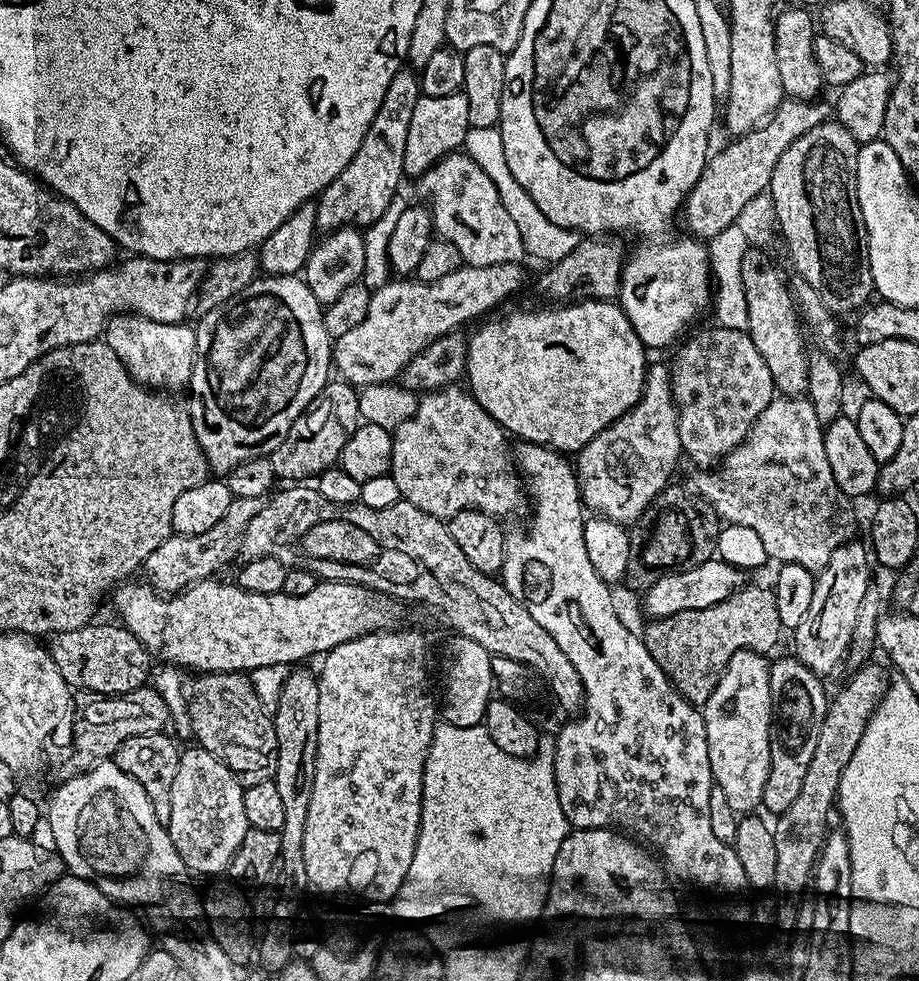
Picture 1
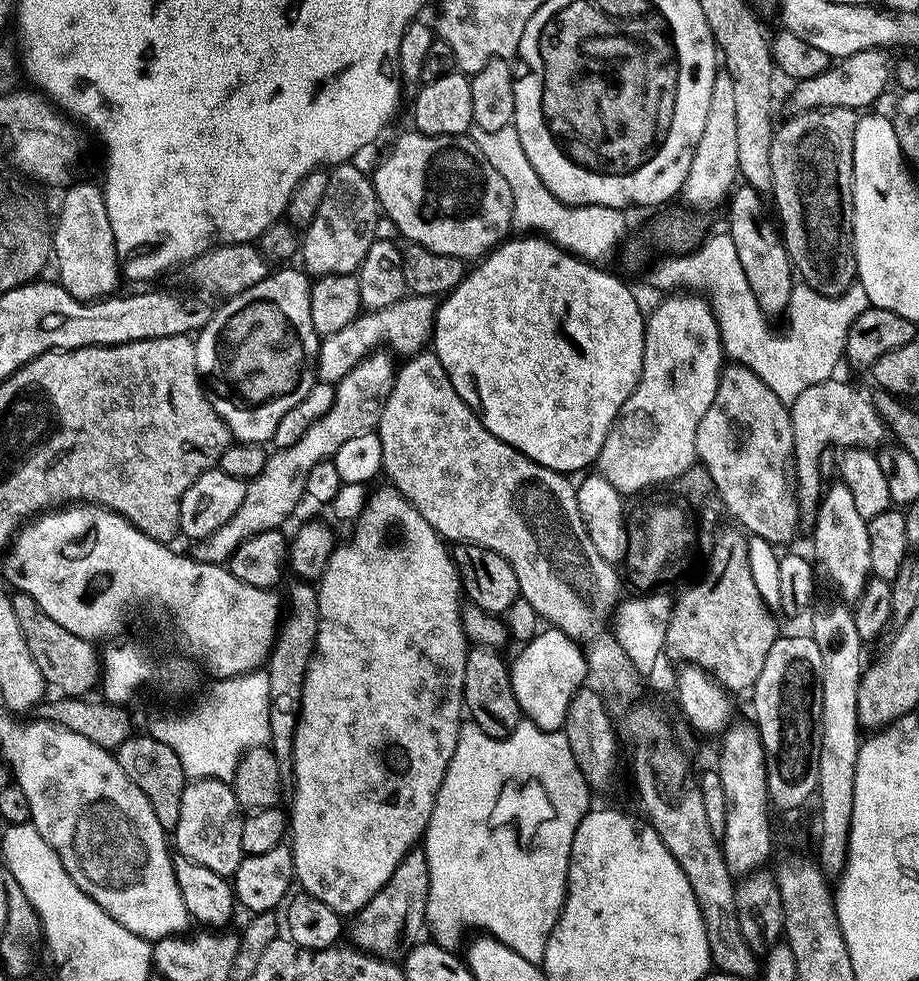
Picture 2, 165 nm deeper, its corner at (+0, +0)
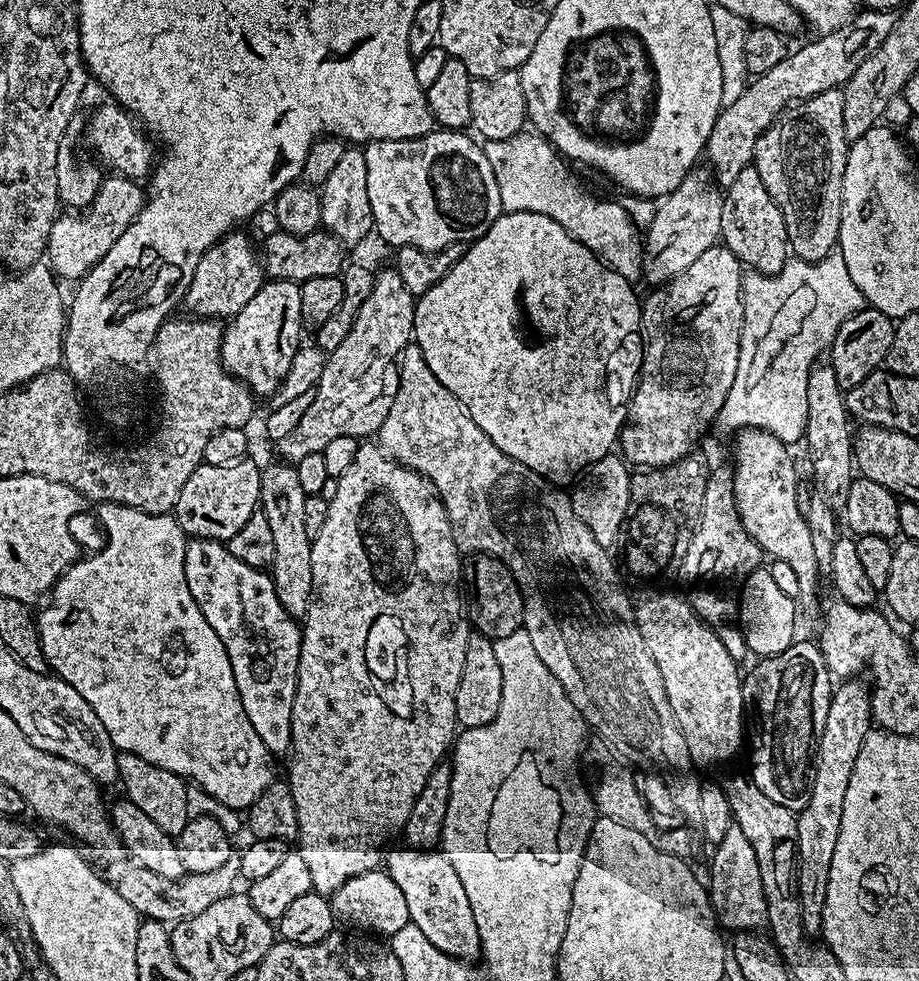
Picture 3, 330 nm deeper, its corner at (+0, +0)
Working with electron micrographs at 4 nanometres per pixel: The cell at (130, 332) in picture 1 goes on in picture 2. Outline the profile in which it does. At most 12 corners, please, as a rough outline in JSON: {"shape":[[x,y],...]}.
{"shape":[[99,183],[63,189],[58,283],[85,302],[117,291],[122,257]]}

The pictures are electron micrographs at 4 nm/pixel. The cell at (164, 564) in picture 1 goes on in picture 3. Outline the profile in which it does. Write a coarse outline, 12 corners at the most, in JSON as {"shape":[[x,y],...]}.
{"shape":[[375,273],[285,461],[379,433],[414,340],[416,300]]}

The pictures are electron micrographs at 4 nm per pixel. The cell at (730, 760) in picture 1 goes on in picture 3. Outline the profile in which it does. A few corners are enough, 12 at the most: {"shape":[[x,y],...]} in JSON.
{"shape":[[733,823],[706,887],[732,934],[768,923],[758,854]]}

